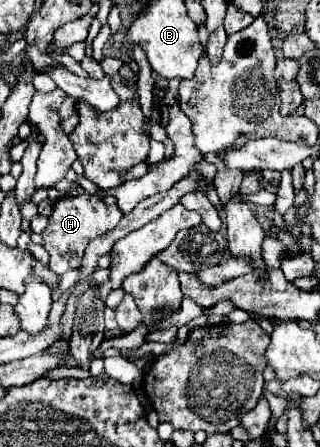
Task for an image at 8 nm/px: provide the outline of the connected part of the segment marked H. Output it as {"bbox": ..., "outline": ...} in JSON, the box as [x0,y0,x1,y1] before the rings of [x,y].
{"bbox":[42,195,122,273],"outline":[[[78,195],[78,197],[62,197],[54,203],[54,209],[48,217],[48,227],[42,231],[42,247],[50,255],[50,271],[66,273],[70,269],[78,269],[84,257],[86,245],[102,233],[114,229],[122,219],[122,211],[118,205],[108,207],[98,195]]]}

